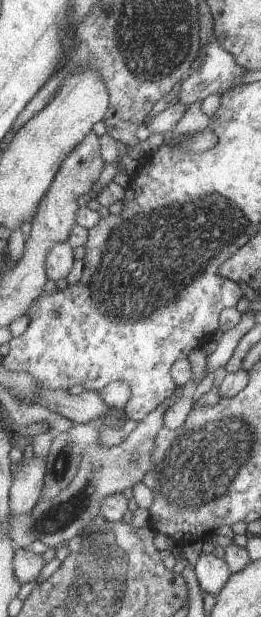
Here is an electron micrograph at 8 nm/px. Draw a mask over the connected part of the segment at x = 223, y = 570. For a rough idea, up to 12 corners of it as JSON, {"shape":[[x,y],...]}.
{"shape":[[201,553],[194,573],[217,597],[233,575],[227,561]]}

